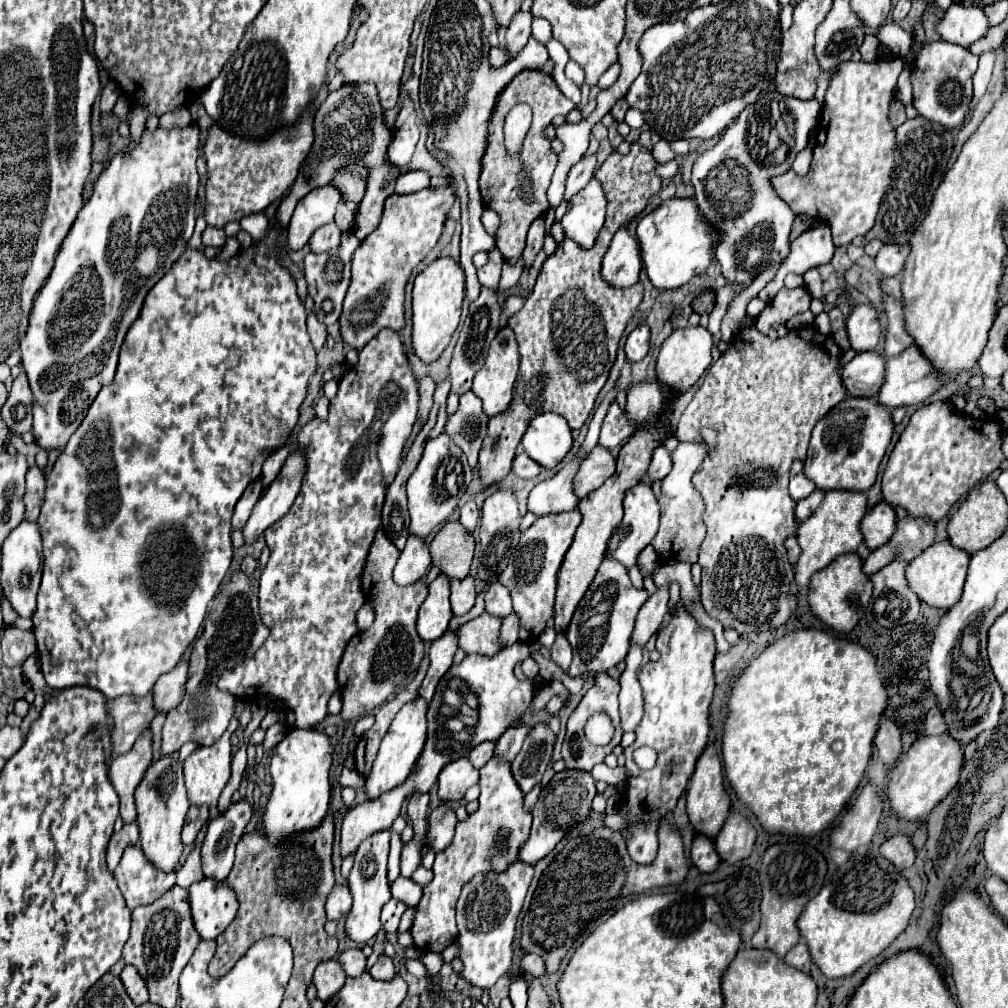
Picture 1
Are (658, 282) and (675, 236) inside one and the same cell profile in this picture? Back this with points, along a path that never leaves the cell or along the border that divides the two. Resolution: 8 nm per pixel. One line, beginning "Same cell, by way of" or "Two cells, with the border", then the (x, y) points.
Same cell, by way of (664, 259)

